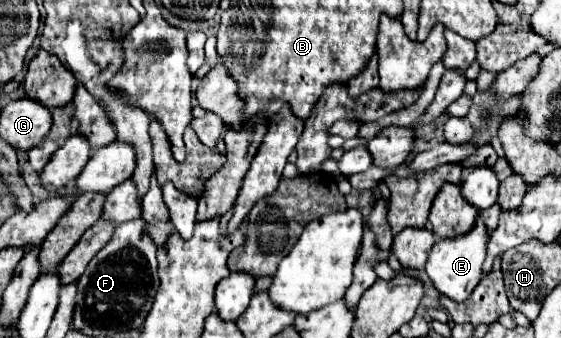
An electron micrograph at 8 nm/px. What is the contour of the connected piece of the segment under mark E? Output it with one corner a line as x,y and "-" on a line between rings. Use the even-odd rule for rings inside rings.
478,217
476,227
470,233
456,237
456,239
442,239
432,247
428,261
424,265
424,271
440,295
446,295
456,303
462,303
464,299
468,299
468,295
474,291
474,287
480,283
480,279
484,275
482,263
486,257
486,243
488,243
486,227
482,223
482,219

